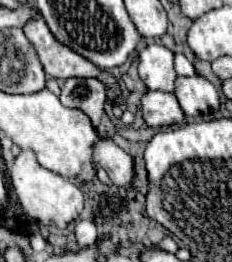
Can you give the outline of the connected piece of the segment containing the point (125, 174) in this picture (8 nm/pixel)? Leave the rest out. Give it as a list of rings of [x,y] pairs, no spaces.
[[[102,140],[94,146],[94,164],[104,168],[114,186],[128,188],[134,180],[134,160],[128,152],[116,146],[112,140]]]

